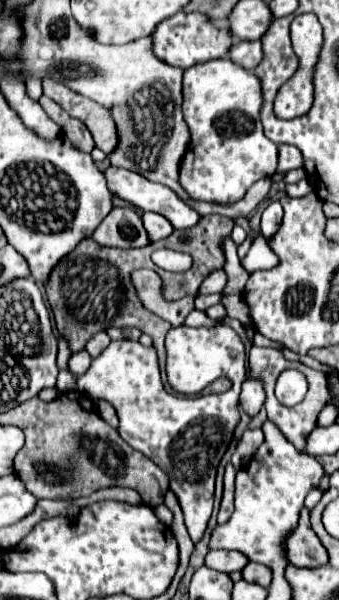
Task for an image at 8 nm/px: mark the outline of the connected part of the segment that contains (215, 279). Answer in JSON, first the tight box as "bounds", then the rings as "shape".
{"bounds":[199,270,225,294],"shape":[[[215,270],[209,278],[203,280],[201,288],[199,288],[199,294],[213,294],[213,292],[221,292],[223,290],[223,284],[225,284],[225,276],[223,276],[223,270]]]}

